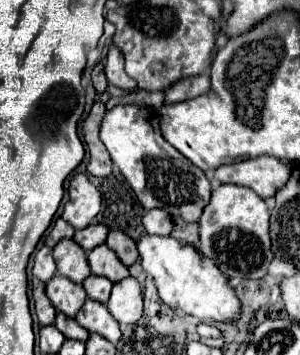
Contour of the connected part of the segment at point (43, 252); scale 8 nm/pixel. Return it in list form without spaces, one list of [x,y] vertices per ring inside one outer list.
[[[43,246],[37,254],[35,254],[35,260],[33,260],[33,276],[39,278],[41,282],[47,282],[53,274],[55,274],[55,262],[53,262],[53,256],[51,256],[51,248]]]

